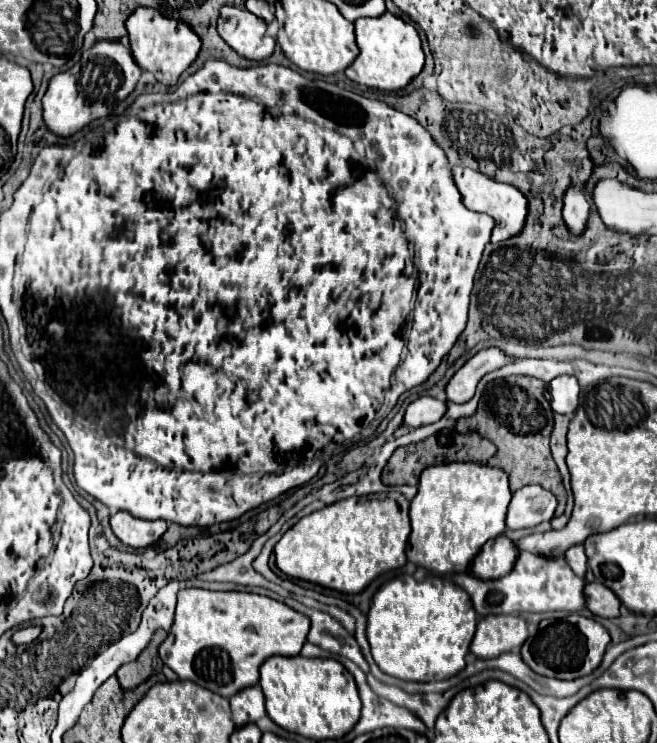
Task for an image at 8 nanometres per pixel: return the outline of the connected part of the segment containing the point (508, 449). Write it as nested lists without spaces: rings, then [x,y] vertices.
[[[509,376],[503,380],[493,380],[485,386],[479,408],[469,418],[469,422],[477,434],[497,444],[497,454],[489,460],[489,464],[503,468],[509,474],[513,492],[529,484],[541,484],[545,490],[557,494],[559,500],[565,500],[567,494],[561,482],[561,474],[549,450],[553,410],[545,392],[547,384],[531,376]]]

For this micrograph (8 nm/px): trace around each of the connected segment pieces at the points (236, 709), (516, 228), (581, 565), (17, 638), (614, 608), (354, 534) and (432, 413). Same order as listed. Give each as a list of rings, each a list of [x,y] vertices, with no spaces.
[[[249,686],[231,698],[231,712],[235,726],[257,722],[265,716],[265,698],[259,686]]]
[[[453,168],[453,180],[463,196],[463,204],[469,208],[469,210],[475,210],[475,212],[485,212],[489,214],[491,218],[495,218],[495,228],[493,228],[493,236],[491,236],[491,242],[503,242],[503,240],[509,240],[513,236],[519,236],[525,228],[525,220],[527,220],[527,212],[529,212],[529,202],[527,198],[523,196],[521,190],[517,190],[515,186],[511,184],[503,184],[503,182],[497,182],[477,170],[471,170],[471,168]]]
[[[581,544],[577,546],[571,546],[567,552],[565,552],[565,558],[567,558],[567,564],[577,572],[577,576],[584,578],[587,572],[587,556],[585,556],[585,550]]]
[[[21,628],[21,630],[17,630],[17,632],[11,636],[11,642],[13,642],[15,646],[29,644],[29,642],[33,642],[33,640],[39,636],[39,632],[41,632],[41,628]]]
[[[597,582],[587,584],[585,586],[585,598],[587,598],[587,608],[595,616],[601,616],[601,618],[617,618],[619,616],[621,602],[603,584],[597,584]]]
[[[381,492],[369,496],[353,496],[325,506],[305,518],[301,518],[293,528],[289,528],[283,538],[275,544],[277,568],[291,578],[301,578],[325,588],[339,592],[357,594],[369,586],[379,574],[397,570],[405,566],[405,546],[409,538],[409,500],[399,492]]]
[[[421,396],[409,404],[405,412],[405,424],[409,424],[411,428],[427,426],[441,420],[445,412],[447,412],[447,402],[441,402],[431,396]]]

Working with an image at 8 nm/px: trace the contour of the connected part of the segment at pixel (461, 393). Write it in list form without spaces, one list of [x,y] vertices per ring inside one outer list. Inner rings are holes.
[[[489,346],[479,350],[473,358],[469,358],[449,380],[445,392],[447,392],[447,400],[463,404],[469,402],[473,398],[473,390],[477,388],[479,380],[493,370],[503,368],[505,364],[513,364],[519,358],[505,354],[501,348],[497,346]]]

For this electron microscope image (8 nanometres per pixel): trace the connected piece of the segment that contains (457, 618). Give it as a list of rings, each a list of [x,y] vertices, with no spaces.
[[[397,574],[395,578],[387,580],[371,600],[367,614],[367,640],[373,660],[385,674],[411,682],[435,682],[451,678],[465,668],[465,656],[475,634],[475,624],[477,614],[469,594],[453,584],[453,580],[445,576],[427,576],[419,582],[411,574]]]

